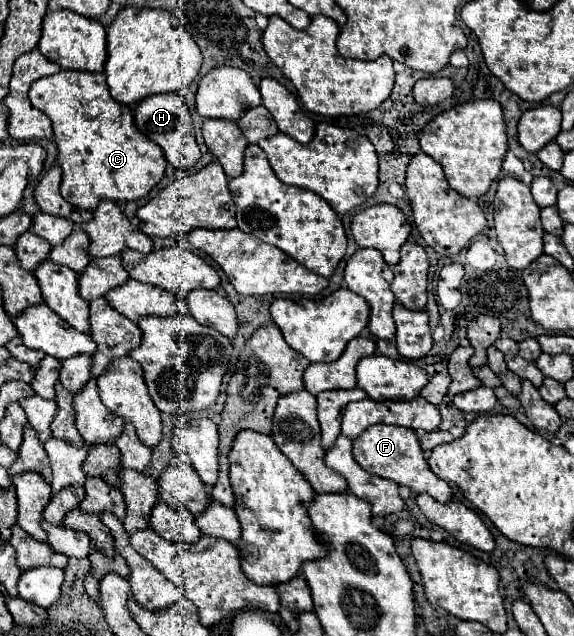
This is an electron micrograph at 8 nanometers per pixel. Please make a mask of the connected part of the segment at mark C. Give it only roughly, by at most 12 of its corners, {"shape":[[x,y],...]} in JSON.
{"shape":[[104,73],[34,81],[52,121],[60,193],[92,211],[142,199],[162,149],[110,97]]}

